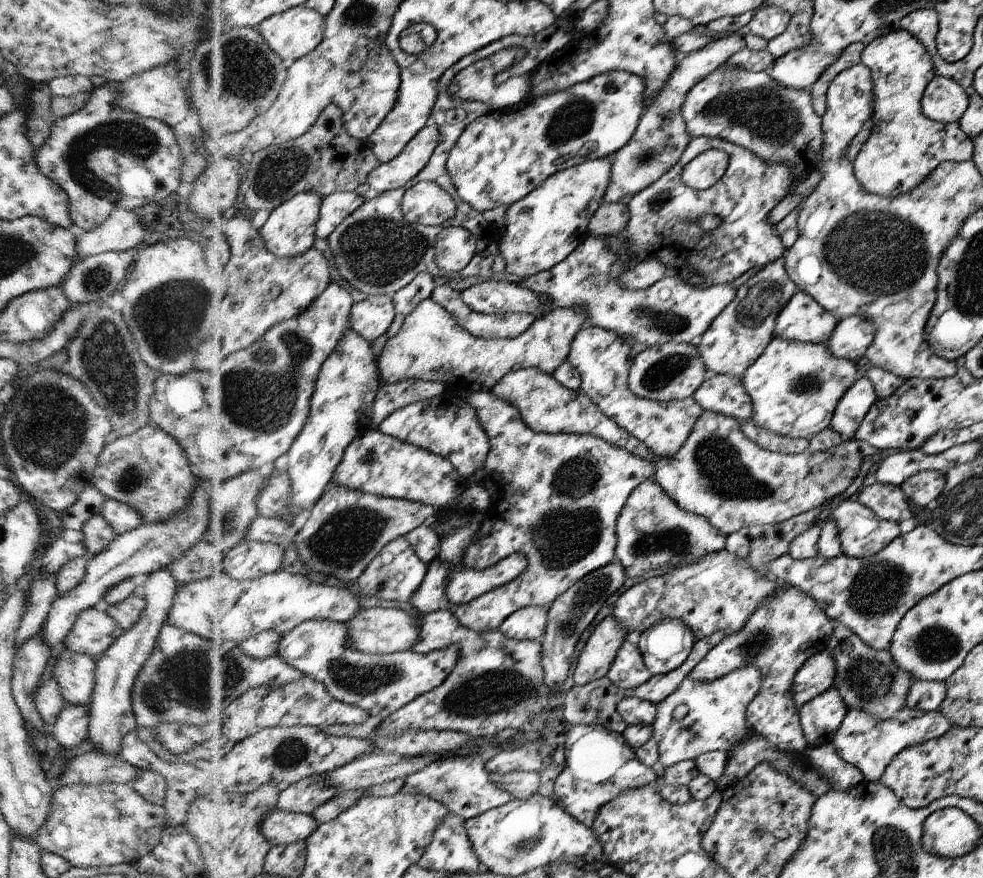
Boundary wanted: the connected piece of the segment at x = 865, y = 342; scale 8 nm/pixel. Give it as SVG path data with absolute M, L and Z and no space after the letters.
M858 314L839 321L835 333L827 340L826 346L836 358L856 360L867 353L875 341L876 333L875 323L870 318Z

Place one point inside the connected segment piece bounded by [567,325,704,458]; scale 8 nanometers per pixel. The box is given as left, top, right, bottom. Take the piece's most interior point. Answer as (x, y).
(602, 357)

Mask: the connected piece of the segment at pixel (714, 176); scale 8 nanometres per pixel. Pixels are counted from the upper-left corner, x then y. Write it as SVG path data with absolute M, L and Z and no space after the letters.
M707 149L690 161L683 172L683 181L694 189L715 185L727 172L730 155L722 149Z

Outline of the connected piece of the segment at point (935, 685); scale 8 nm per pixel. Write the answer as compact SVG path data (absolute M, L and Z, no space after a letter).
M915 680L907 694L908 708L923 711L938 711L944 698L947 697L948 685L945 681Z

